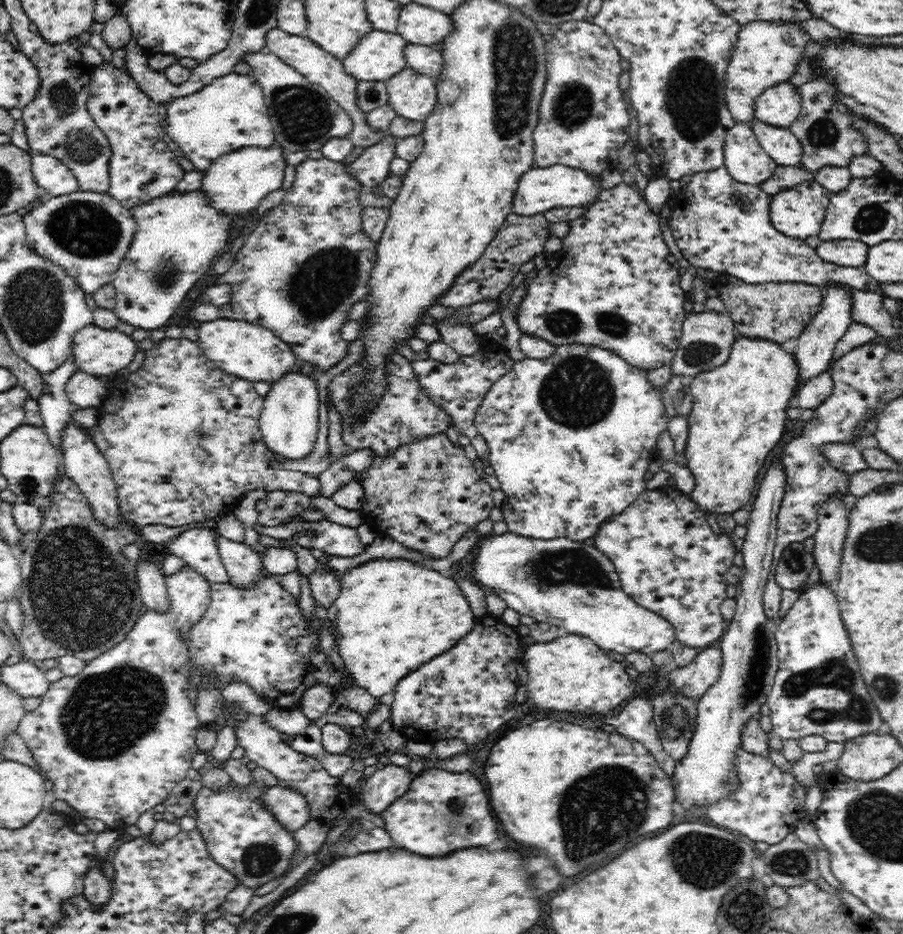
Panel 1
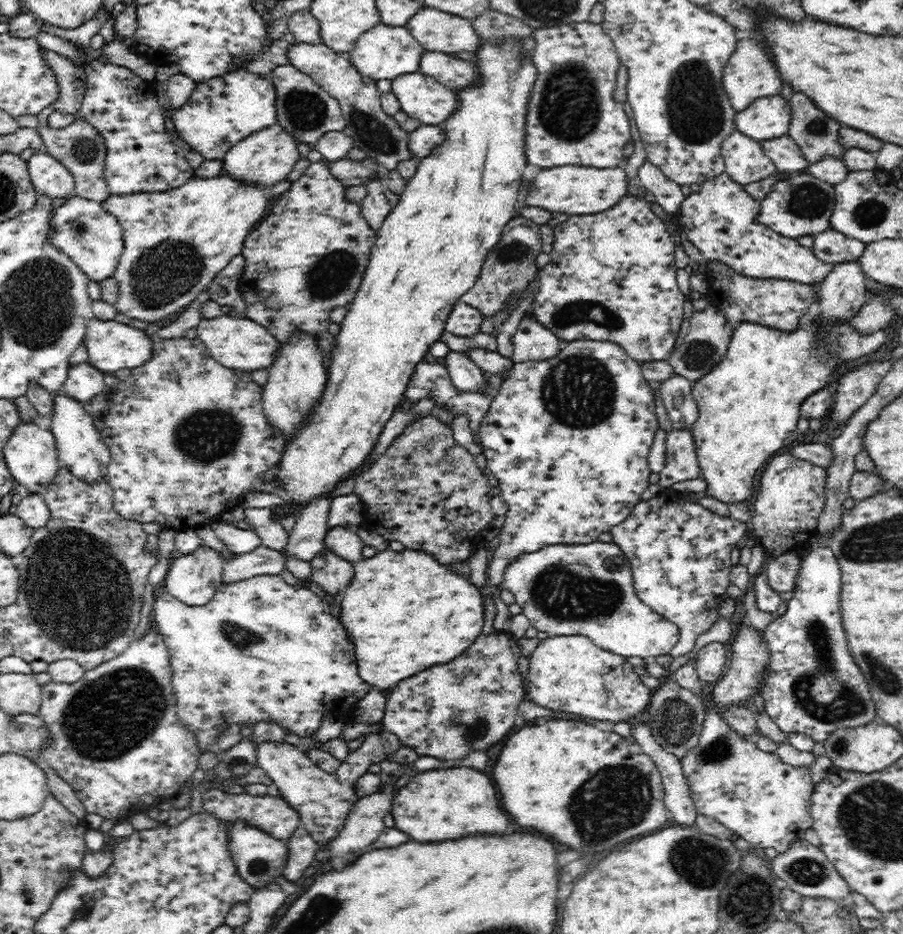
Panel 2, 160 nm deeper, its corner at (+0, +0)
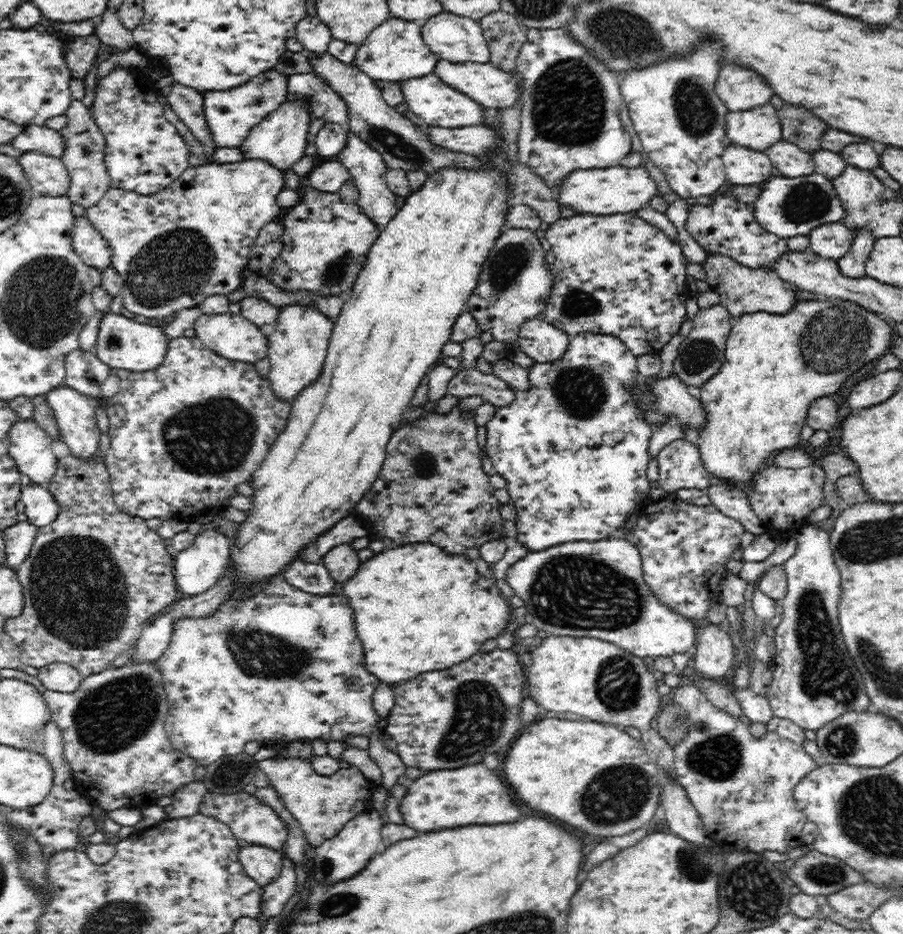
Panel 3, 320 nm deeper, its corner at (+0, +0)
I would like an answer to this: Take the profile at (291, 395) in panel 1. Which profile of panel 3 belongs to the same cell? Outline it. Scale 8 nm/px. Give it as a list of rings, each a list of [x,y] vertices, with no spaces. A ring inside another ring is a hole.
[[[296,303],[278,308],[275,326],[267,331],[268,377],[271,392],[278,400],[292,402],[308,385],[318,380],[325,363],[333,321],[314,305]]]

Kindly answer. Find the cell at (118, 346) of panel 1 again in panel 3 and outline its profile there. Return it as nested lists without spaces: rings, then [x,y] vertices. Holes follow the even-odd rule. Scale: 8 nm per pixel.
[[[108,312],[102,316],[98,324],[98,338],[96,338],[94,354],[113,371],[118,368],[131,372],[154,370],[166,358],[169,340],[161,327],[138,323],[126,316]]]

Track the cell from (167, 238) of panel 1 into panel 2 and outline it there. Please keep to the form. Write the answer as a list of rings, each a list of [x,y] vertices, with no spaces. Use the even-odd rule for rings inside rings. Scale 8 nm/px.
[[[194,175],[186,184],[163,193],[111,194],[103,200],[104,207],[121,223],[125,249],[113,277],[118,283],[117,312],[144,322],[158,322],[180,308],[190,306],[202,294],[216,274],[224,270],[234,256],[242,253],[246,236],[266,214],[270,198],[262,185],[242,184],[230,177],[214,178]]]

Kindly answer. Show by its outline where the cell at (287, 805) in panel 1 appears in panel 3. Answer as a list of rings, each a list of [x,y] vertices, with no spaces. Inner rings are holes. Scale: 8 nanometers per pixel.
[[[245,791],[236,792],[236,794],[207,792],[199,804],[199,813],[226,823],[242,845],[257,843],[258,846],[268,846],[272,850],[282,851],[284,843],[287,841],[288,826],[276,813],[276,810]]]

